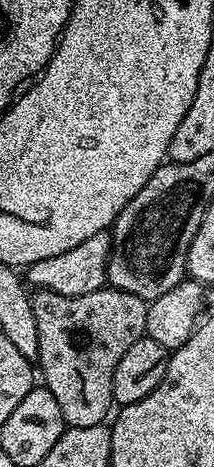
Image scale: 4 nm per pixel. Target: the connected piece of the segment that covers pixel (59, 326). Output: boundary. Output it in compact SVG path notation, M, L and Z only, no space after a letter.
M102 288L70 298L59 296L59 292L37 290L32 295L32 300L35 324L39 327L39 352L36 361L39 363L40 381L45 389L51 392L51 396L59 400L59 412L63 412L66 427L91 428L102 425L110 417L115 406L113 401L115 368L119 365L119 360L123 360L127 348L131 348L135 340L146 337L149 302L131 292L112 288Z

